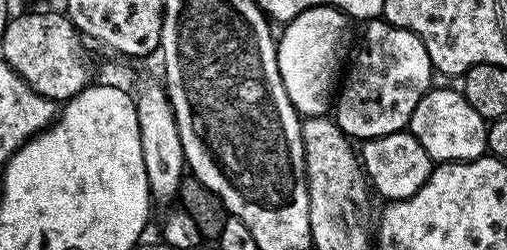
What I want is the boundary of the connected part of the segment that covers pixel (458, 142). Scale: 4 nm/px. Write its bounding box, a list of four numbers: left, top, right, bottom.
[409,87,487,163]

